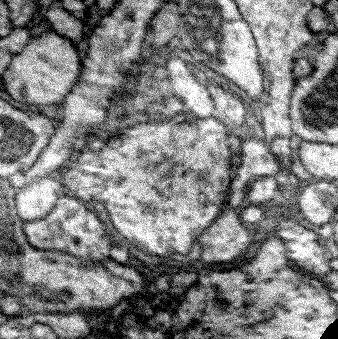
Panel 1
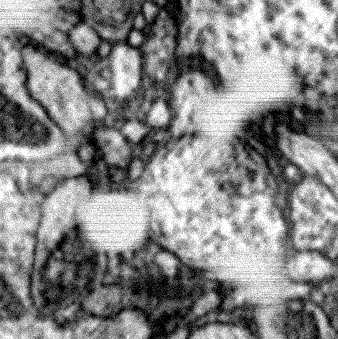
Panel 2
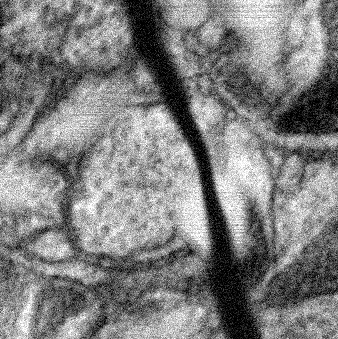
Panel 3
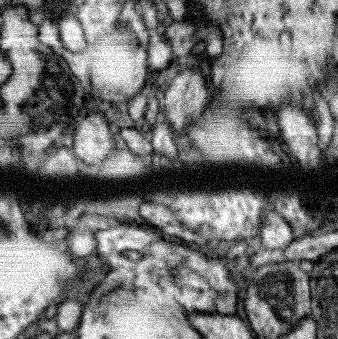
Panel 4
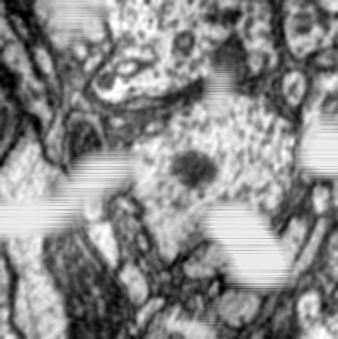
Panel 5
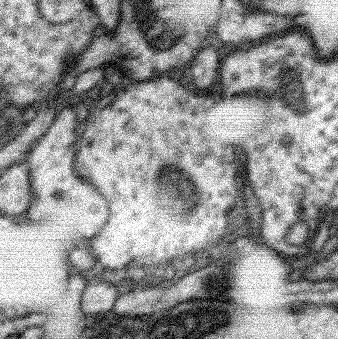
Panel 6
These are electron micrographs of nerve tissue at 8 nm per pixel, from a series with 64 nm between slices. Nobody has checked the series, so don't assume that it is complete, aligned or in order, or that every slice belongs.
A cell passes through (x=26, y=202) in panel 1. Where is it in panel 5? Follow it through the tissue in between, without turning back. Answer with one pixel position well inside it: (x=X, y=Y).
(x=293, y=86)

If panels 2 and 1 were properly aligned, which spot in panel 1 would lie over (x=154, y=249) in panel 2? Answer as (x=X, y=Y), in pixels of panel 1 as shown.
(x=174, y=108)

